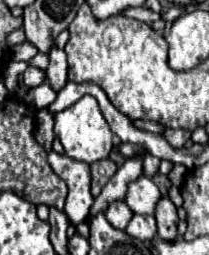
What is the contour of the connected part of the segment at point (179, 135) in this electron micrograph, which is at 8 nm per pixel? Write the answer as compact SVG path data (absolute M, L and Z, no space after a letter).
M166 127L166 129L162 131L162 137L164 137L172 147L180 149L180 147L184 147L184 143L190 139L190 131L186 131L186 129L170 129L170 127Z

